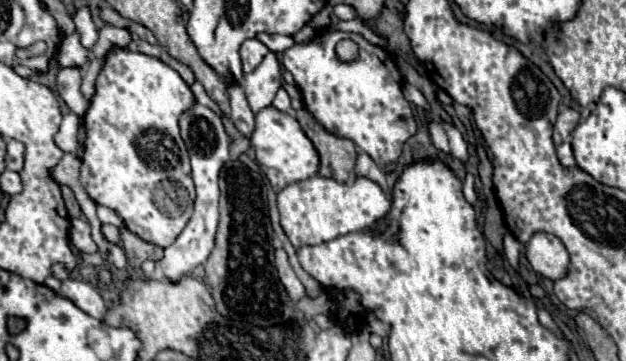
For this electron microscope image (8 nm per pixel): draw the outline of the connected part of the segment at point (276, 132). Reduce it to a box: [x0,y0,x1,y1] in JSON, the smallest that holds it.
[250,106,318,192]

